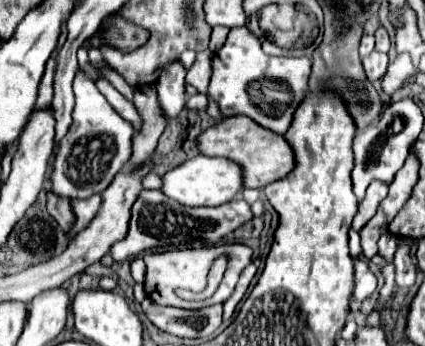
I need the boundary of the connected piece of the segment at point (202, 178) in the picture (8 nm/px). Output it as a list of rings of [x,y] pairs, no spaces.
[[[205,155],[191,157],[187,161],[183,161],[181,165],[177,165],[175,169],[167,171],[161,179],[163,179],[163,183],[161,183],[163,195],[167,195],[187,207],[223,205],[223,203],[233,201],[235,195],[243,189],[241,167],[223,157],[205,157]]]

